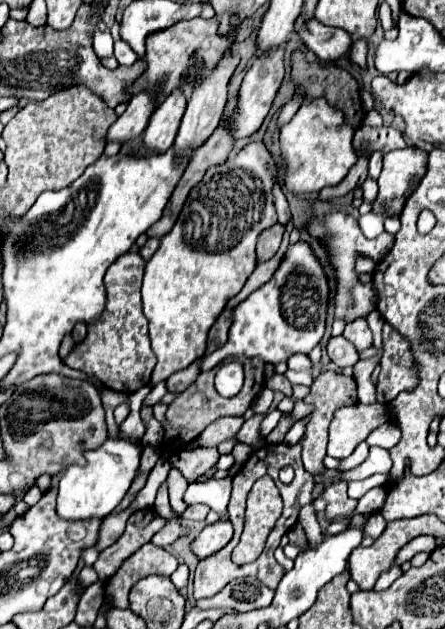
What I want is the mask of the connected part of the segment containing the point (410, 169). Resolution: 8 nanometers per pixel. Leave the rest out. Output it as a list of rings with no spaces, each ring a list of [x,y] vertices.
[[[415,146],[393,150],[385,154],[383,172],[377,180],[379,196],[373,204],[373,212],[385,216],[383,200],[387,198],[405,198],[409,182],[421,180],[427,172],[427,152]]]

